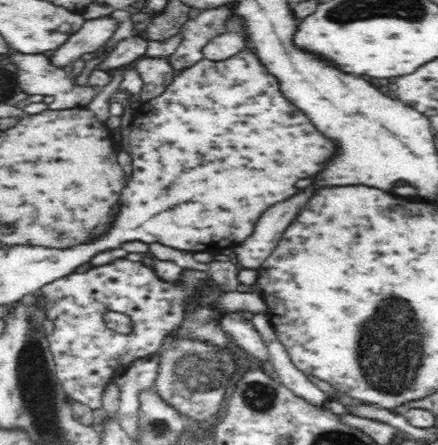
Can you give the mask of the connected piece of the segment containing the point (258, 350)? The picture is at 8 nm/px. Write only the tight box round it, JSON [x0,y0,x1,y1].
[221,314,271,362]

